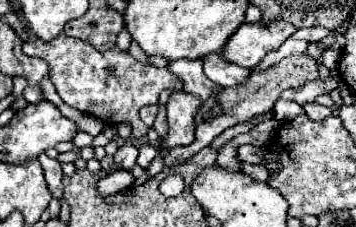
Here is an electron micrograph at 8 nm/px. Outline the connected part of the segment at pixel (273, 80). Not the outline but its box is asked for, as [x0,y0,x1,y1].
[165,54,317,164]

